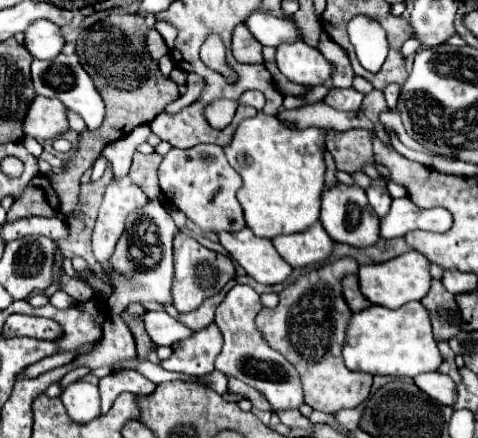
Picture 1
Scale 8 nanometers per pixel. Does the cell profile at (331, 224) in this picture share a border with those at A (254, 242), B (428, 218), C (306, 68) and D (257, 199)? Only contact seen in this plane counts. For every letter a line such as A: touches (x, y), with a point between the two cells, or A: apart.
A: apart
B: touches (379, 229)
C: apart
D: touches (320, 203)

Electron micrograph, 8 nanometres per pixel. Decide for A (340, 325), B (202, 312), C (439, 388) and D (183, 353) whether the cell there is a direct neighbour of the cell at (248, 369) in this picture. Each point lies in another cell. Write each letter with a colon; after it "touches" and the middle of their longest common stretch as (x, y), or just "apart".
A: touches (280, 354)
B: touches (222, 300)
C: apart
D: touches (222, 343)

